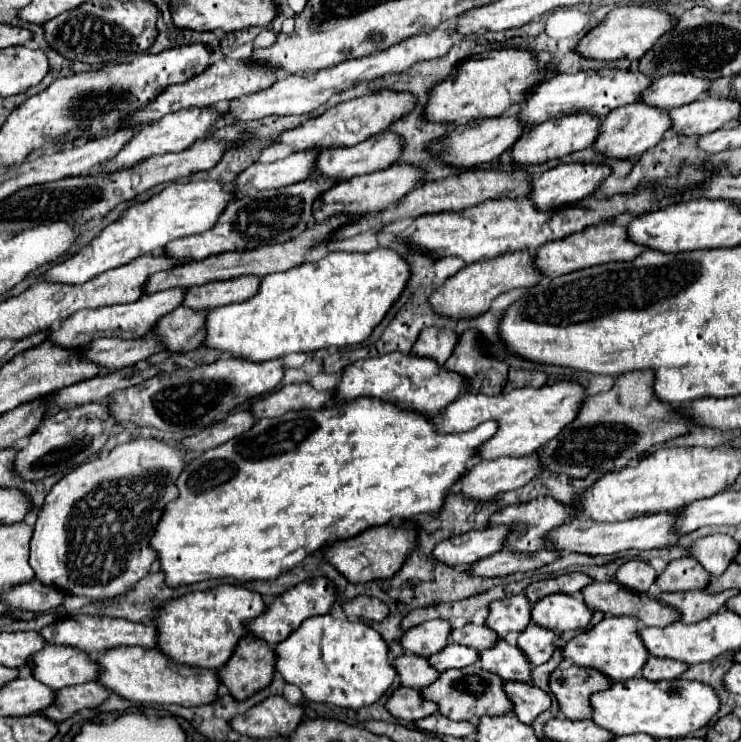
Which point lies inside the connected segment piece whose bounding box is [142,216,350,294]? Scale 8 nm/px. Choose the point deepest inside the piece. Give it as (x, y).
(267, 259)

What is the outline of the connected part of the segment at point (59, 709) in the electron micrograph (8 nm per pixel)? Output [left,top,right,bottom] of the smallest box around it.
[42,682,110,722]

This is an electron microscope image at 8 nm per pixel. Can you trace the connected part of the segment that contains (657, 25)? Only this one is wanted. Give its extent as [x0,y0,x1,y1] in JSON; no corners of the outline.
[574,6,674,62]

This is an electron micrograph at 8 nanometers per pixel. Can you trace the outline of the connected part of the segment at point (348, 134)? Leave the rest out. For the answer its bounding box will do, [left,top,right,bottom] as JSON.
[278,94,414,150]

